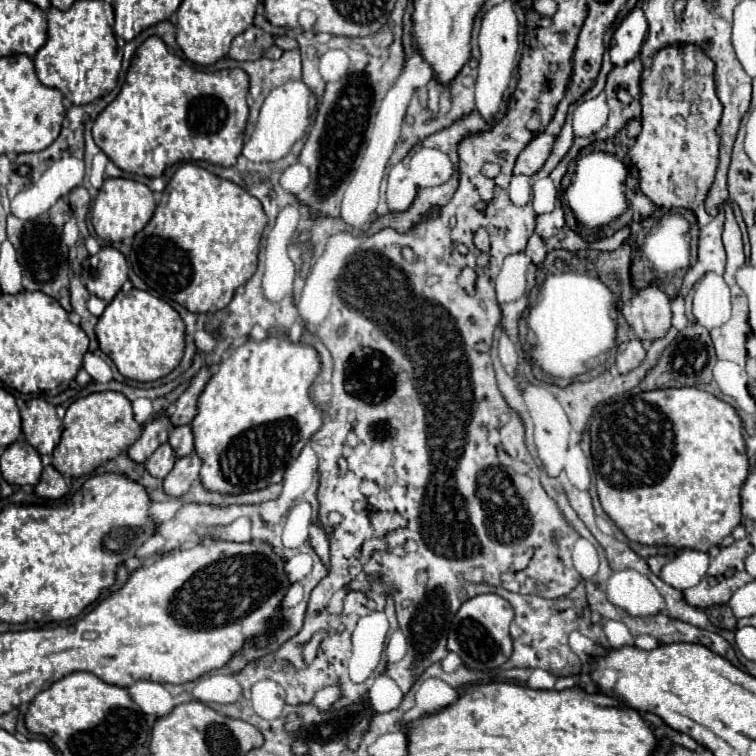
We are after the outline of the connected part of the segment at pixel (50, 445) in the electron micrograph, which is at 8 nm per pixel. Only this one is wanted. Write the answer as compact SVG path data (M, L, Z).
M32 398L22 410L22 432L24 438L40 452L52 454L60 442L62 420L56 414L56 408L44 398Z

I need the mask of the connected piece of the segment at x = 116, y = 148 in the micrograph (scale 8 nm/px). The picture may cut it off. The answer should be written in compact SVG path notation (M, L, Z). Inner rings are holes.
M150 36L136 50L120 94L98 114L92 136L118 168L136 176L162 176L166 166L190 160L234 166L244 144L246 94L244 70L196 70L172 54L158 36Z

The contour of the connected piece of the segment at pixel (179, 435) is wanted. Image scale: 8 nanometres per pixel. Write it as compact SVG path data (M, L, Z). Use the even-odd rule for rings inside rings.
M176 426L176 428L170 432L168 444L172 446L176 458L182 458L182 456L192 454L192 450L194 450L192 428L190 428L190 426Z

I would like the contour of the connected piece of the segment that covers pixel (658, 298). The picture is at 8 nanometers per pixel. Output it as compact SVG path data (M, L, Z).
M648 286L634 294L630 302L622 306L622 316L634 330L634 336L642 342L654 342L664 338L672 326L672 310L668 296L658 286Z

